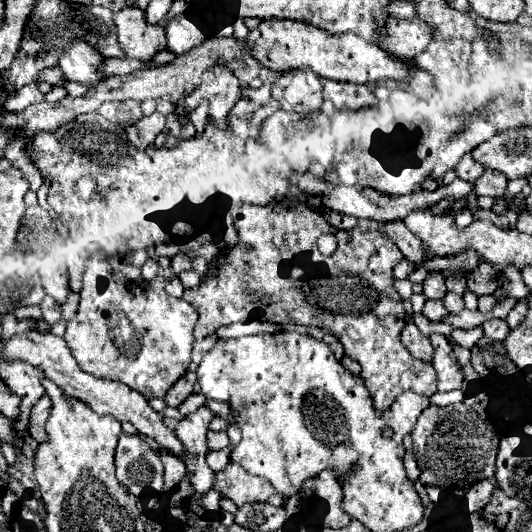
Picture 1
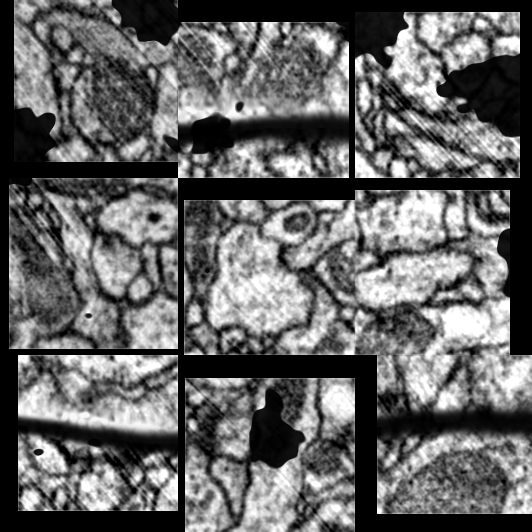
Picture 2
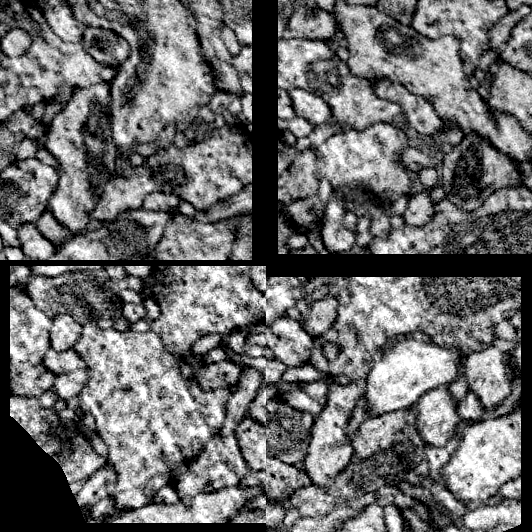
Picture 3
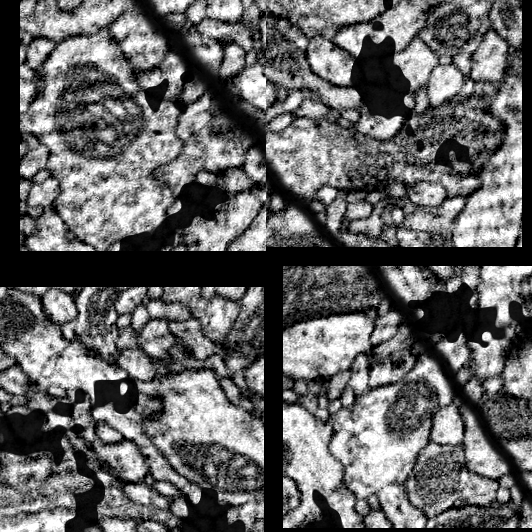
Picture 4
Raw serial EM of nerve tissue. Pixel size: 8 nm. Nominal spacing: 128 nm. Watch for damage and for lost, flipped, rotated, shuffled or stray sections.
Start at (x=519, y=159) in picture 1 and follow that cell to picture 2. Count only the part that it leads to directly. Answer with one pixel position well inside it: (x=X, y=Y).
(x=417, y=218)

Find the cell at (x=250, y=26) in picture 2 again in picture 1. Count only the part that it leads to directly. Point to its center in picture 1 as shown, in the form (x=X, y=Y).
(x=418, y=344)

